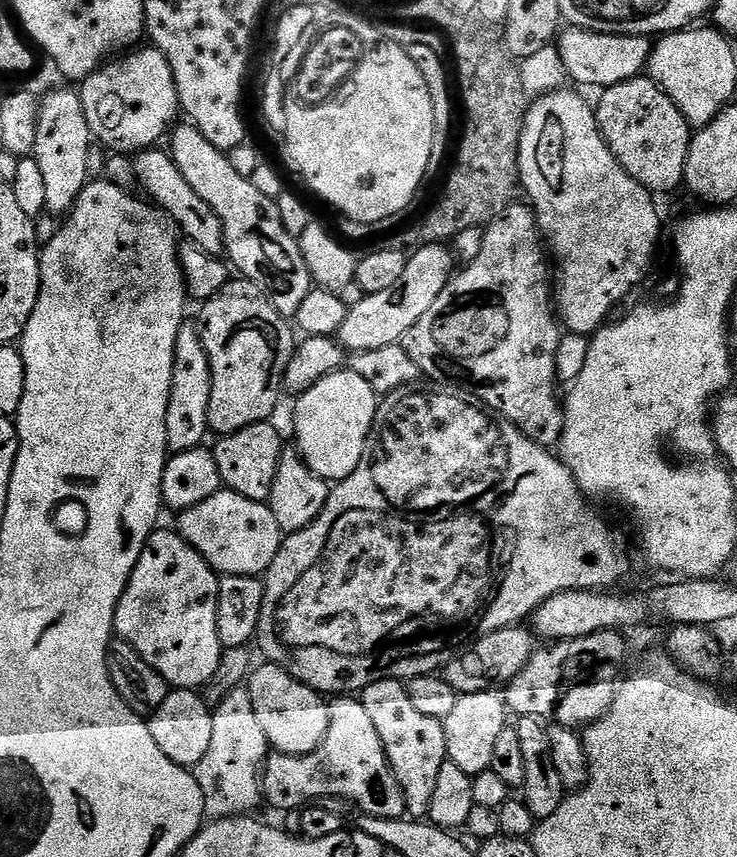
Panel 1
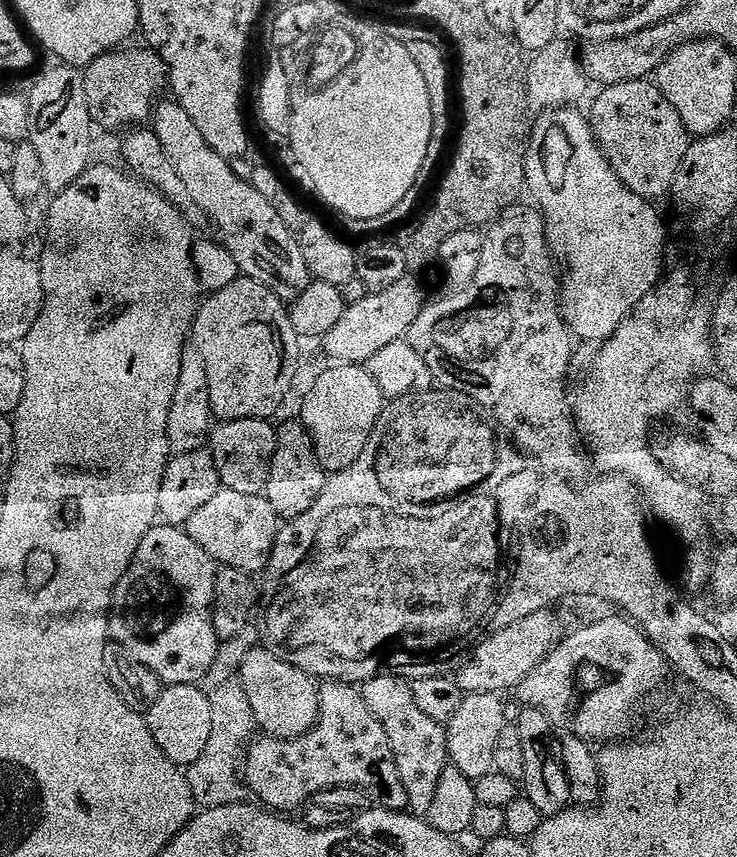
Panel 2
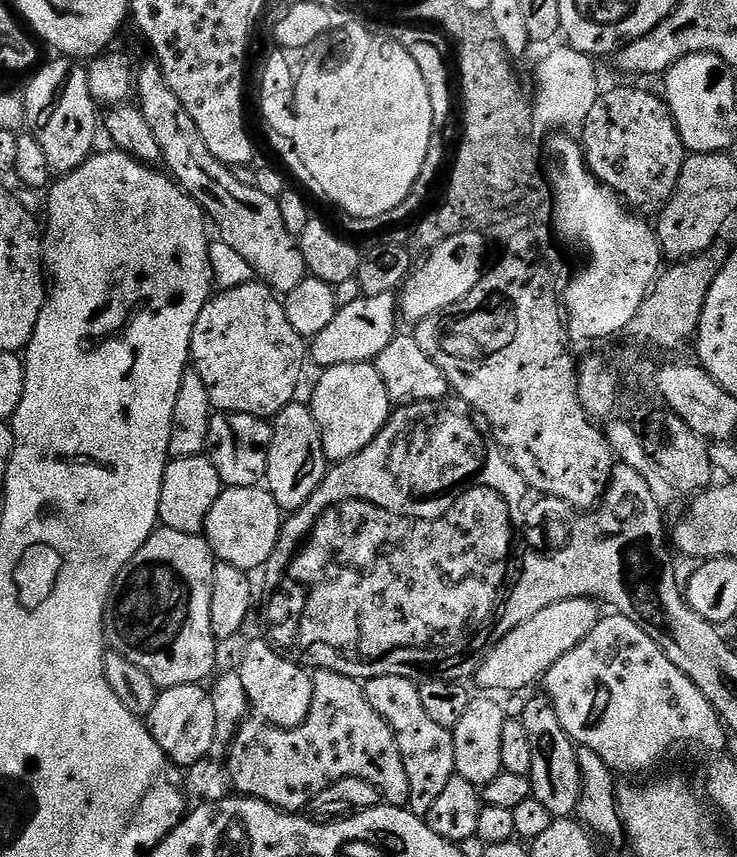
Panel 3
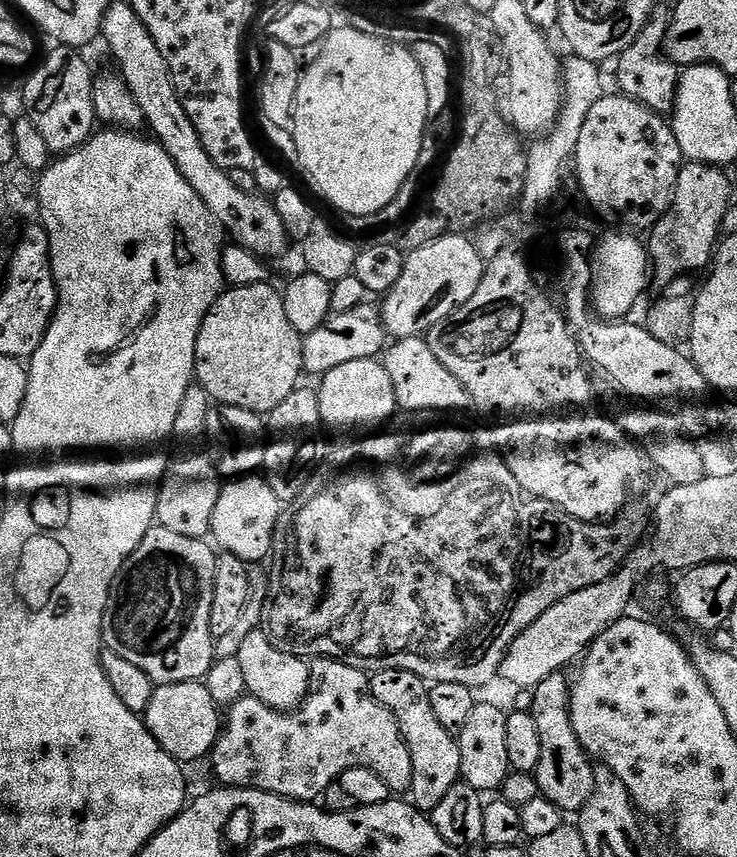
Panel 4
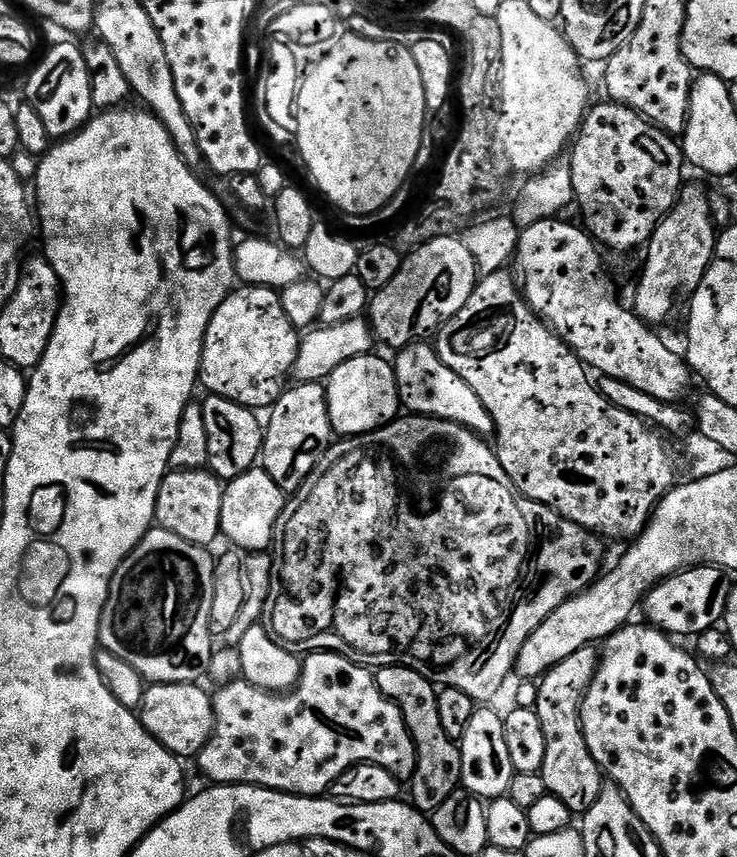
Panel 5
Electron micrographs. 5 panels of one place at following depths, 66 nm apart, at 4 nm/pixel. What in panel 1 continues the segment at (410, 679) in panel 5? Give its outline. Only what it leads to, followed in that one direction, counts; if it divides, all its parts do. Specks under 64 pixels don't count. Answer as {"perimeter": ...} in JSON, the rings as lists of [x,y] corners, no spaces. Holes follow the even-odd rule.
{"perimeter":[[[402,680],[374,682],[359,693],[358,699],[362,706],[366,706],[366,715],[374,721],[378,738],[382,738],[388,764],[394,770],[394,778],[398,778],[398,786],[402,786],[402,794],[406,798],[407,815],[427,817],[438,770],[442,770],[442,762],[448,758],[444,722],[418,711],[410,703],[407,683]]]}

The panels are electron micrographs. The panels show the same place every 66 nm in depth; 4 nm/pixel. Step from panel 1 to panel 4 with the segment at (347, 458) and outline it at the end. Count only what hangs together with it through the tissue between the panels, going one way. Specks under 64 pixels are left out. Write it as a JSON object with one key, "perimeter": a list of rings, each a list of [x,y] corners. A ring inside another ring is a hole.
{"perimeter":[[[379,359],[346,362],[342,366],[334,366],[334,370],[327,372],[319,384],[320,419],[331,431],[332,428],[336,432],[352,432],[355,428],[372,428],[375,424],[390,419],[392,415],[397,415],[394,382],[390,382],[390,374],[386,374],[383,363]]]}

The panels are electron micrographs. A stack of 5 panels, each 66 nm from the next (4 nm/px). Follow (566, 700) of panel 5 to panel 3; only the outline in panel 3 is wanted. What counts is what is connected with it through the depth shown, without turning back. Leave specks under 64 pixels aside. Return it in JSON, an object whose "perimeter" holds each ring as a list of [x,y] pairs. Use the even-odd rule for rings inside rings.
{"perimeter":[[[537,694],[533,700],[525,699],[523,704],[525,712],[519,720],[522,726],[526,726],[526,734],[530,734],[532,797],[542,802],[553,818],[571,817],[582,794],[577,745],[562,730],[562,722],[558,722],[558,714],[547,696]]]}

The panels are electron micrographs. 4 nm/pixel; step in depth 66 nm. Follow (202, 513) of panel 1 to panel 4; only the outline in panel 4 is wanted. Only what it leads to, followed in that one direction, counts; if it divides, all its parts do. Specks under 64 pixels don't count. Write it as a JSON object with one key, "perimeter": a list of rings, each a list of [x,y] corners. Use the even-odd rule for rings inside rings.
{"perimeter":[[[253,474],[229,479],[218,494],[218,506],[214,506],[210,536],[215,547],[221,553],[234,554],[252,566],[267,561],[272,554],[272,539],[276,537],[276,526],[282,519],[280,508],[282,502],[263,475]]]}

